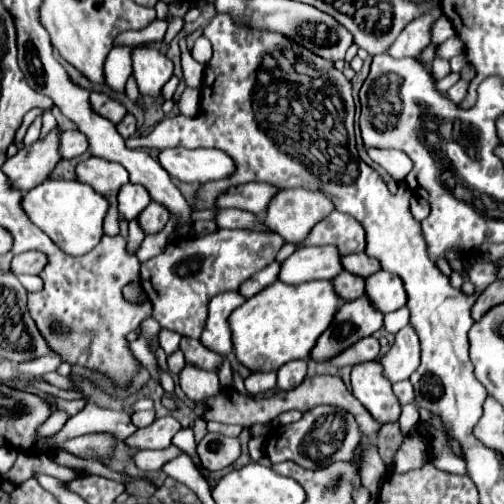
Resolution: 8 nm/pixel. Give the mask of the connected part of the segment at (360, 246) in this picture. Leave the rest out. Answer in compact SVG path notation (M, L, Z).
M332 211L320 223L316 223L304 241L298 247L306 245L334 245L340 255L360 253L364 251L364 229L352 215L344 215L340 211Z

